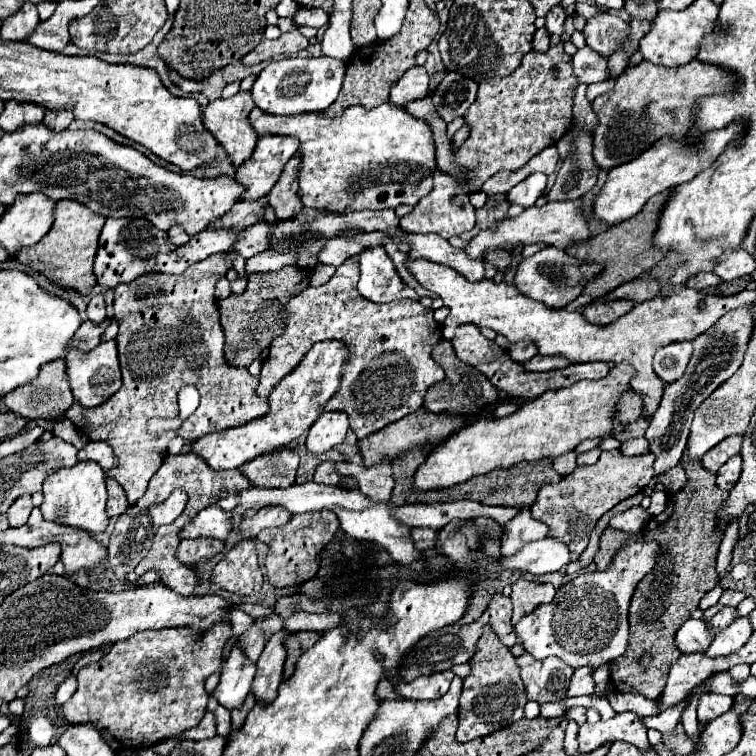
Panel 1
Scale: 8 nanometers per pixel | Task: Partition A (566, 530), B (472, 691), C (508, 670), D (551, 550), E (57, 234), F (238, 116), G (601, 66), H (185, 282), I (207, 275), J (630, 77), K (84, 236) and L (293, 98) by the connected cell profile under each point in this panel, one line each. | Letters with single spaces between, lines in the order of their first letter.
A
B C
D
E K
F
G
H I
J
L

